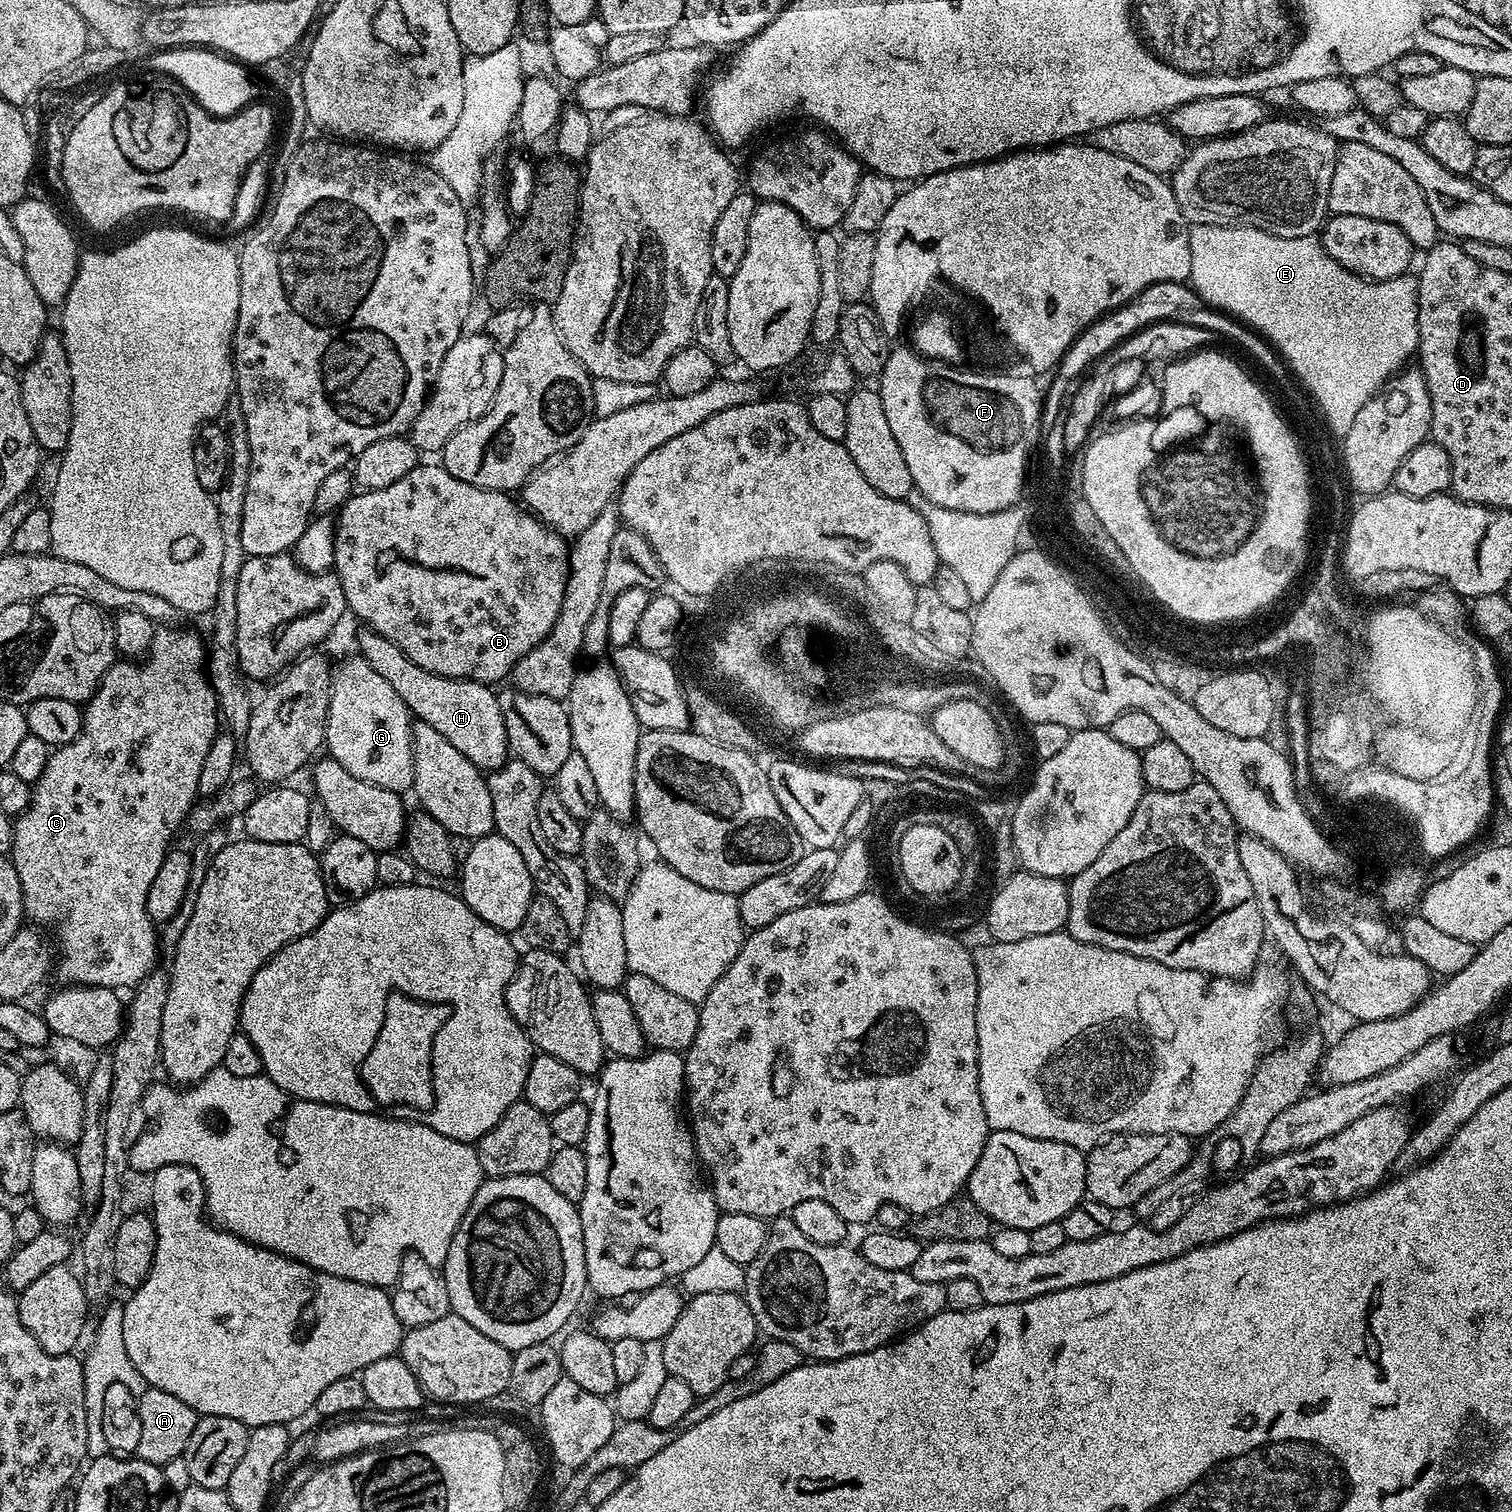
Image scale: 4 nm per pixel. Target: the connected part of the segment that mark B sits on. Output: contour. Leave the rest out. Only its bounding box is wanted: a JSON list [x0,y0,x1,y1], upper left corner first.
[334,462,570,686]

